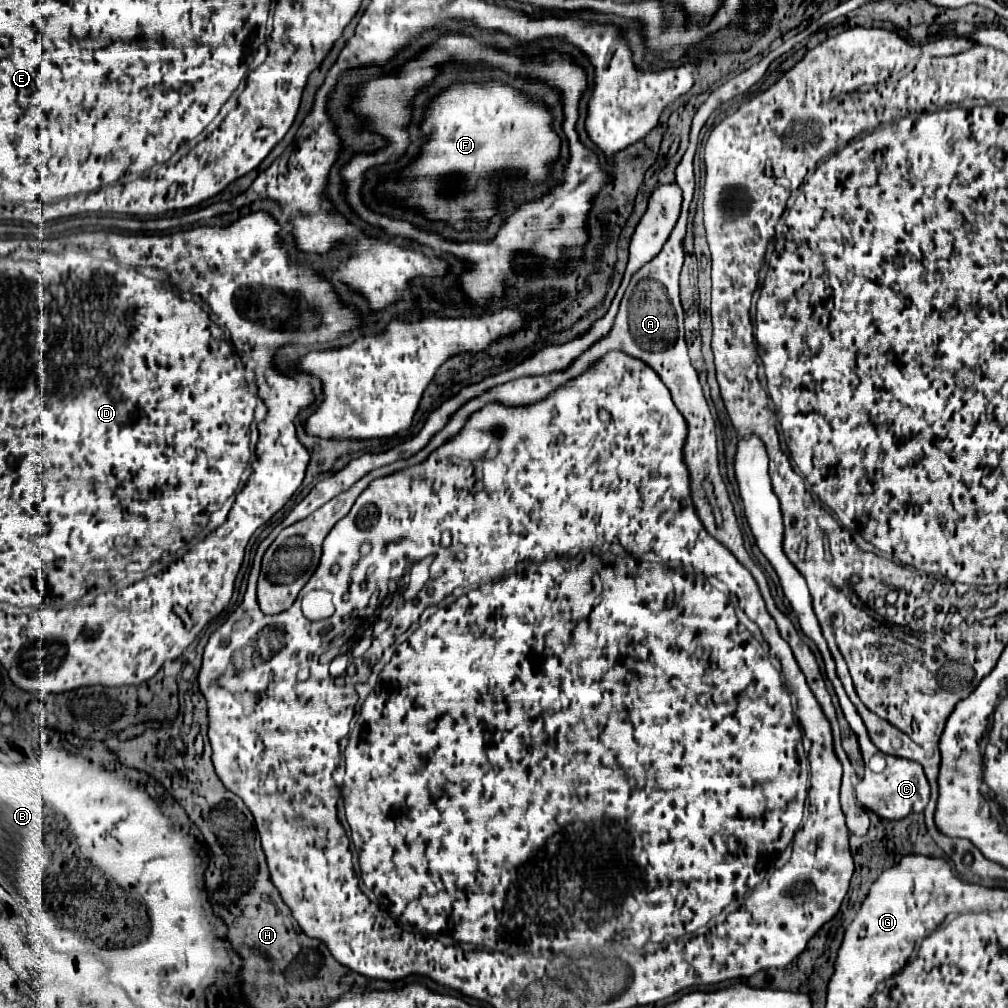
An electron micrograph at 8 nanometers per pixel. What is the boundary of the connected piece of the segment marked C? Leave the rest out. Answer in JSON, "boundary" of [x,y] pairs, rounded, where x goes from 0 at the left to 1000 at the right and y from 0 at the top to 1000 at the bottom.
{"boundary":[[[878,750],[878,754],[880,760],[874,768],[858,766],[856,774],[850,780],[850,794],[856,798],[856,802],[868,806],[878,813],[894,813],[904,806],[916,806],[924,788],[916,762],[906,754],[896,754],[888,750]]]}

